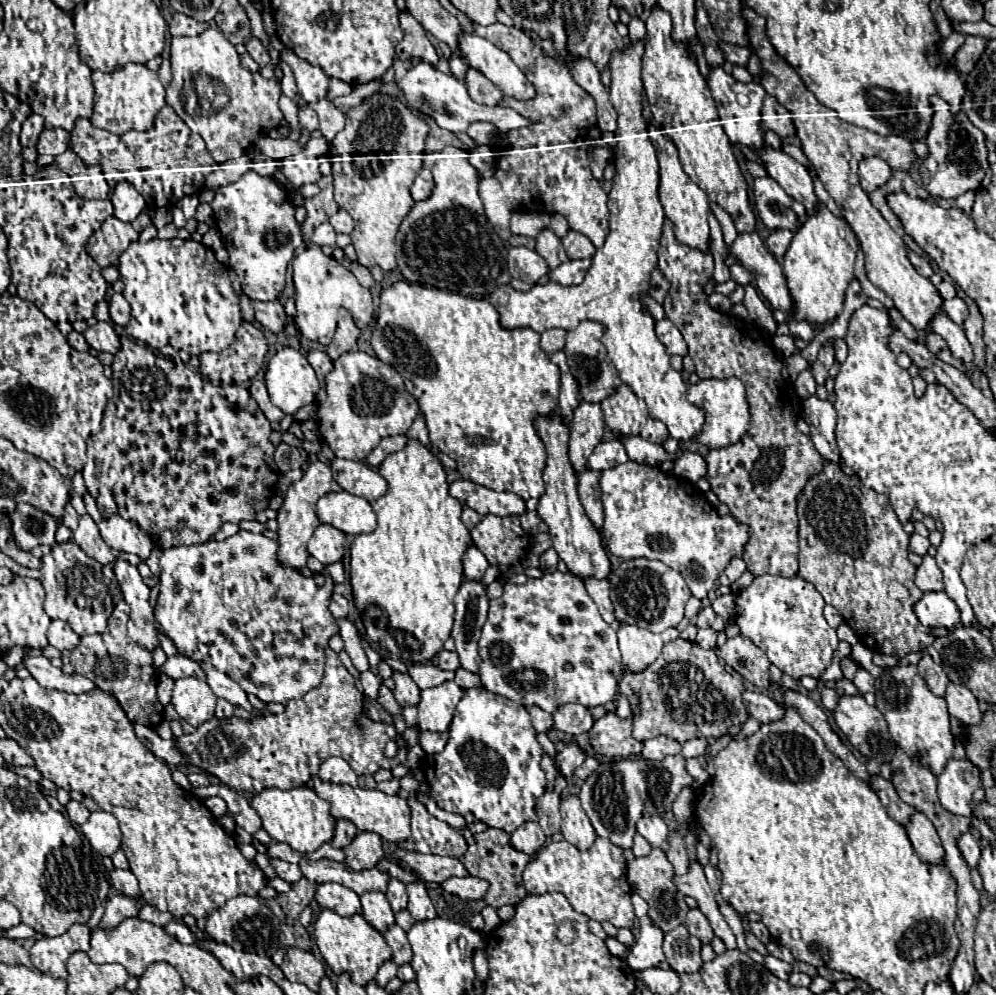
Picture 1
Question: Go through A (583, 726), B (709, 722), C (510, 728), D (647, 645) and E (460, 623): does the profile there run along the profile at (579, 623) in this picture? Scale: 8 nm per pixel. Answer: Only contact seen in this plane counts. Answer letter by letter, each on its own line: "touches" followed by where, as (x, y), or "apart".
A: touches (572, 702)
B: touches (618, 682)
C: touches (503, 696)
D: touches (619, 651)
E: touches (480, 637)

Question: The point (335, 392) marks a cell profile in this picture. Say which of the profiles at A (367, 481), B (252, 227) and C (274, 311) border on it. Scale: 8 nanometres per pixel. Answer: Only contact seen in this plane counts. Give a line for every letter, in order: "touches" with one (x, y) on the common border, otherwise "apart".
A: touches (350, 459)
B: apart
C: apart

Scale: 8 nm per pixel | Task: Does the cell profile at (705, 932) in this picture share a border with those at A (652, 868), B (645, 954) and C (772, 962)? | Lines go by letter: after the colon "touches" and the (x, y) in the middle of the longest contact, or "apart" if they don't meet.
A: touches (686, 915)
B: apart
C: apart

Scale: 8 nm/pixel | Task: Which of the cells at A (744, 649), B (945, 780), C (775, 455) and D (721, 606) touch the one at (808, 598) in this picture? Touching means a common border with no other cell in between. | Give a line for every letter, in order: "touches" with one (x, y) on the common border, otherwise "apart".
A: touches (757, 646)
B: apart
C: touches (776, 574)
D: touches (735, 606)

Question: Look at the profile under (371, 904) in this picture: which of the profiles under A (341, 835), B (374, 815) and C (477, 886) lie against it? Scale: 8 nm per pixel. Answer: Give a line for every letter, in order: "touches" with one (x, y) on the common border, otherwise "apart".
A: apart
B: apart
C: apart

